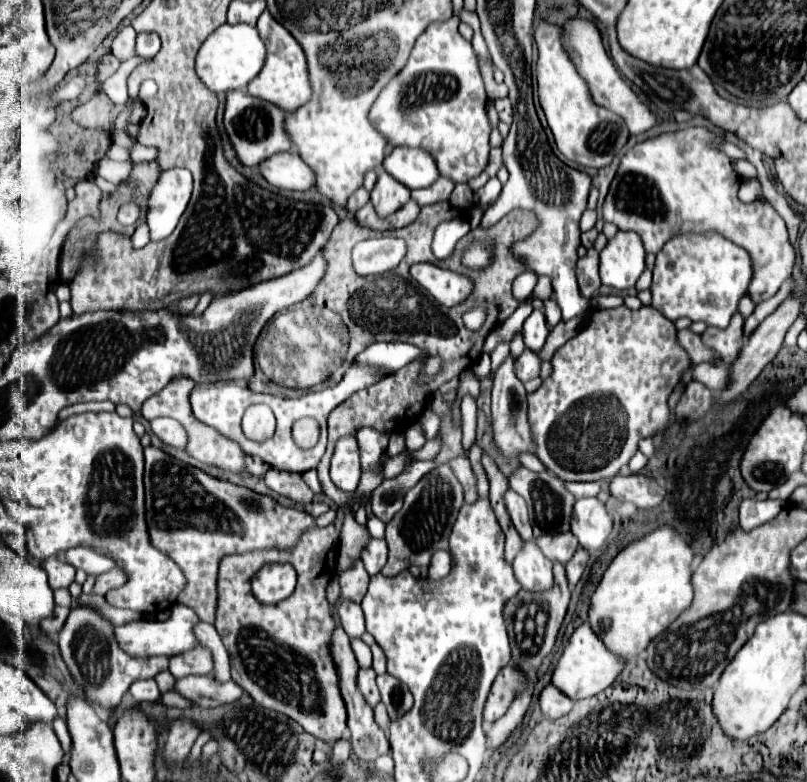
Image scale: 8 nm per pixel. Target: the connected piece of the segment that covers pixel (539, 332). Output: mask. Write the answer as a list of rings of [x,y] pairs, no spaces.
[[[534,310],[526,322],[524,322],[524,344],[526,348],[538,352],[546,344],[546,338],[550,334],[550,328],[546,326],[546,316],[542,310]]]

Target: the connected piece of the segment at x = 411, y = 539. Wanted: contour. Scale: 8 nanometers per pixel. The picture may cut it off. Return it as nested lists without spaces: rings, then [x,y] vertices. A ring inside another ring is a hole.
[[[448,464],[436,466],[426,478],[422,478],[414,488],[404,496],[404,506],[396,516],[386,524],[386,542],[388,542],[388,562],[382,568],[384,576],[396,576],[408,566],[412,566],[412,558],[420,558],[420,554],[434,554],[436,550],[448,550],[448,536],[456,522],[458,510],[462,508],[464,496],[462,486],[454,478]]]

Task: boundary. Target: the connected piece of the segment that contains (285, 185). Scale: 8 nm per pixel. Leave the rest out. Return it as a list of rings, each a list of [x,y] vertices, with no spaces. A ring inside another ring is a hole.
[[[294,150],[266,158],[260,172],[280,190],[312,190],[316,184],[316,172]]]

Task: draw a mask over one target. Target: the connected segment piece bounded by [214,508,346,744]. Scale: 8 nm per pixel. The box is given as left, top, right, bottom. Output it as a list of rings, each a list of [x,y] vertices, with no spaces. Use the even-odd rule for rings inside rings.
[[[340,508],[338,518],[330,526],[304,530],[298,542],[288,550],[266,548],[266,550],[224,556],[220,560],[218,618],[214,624],[230,654],[232,680],[238,686],[242,686],[260,706],[266,706],[268,710],[282,712],[294,718],[308,734],[328,744],[334,744],[346,736],[346,706],[342,704],[342,698],[338,694],[338,674],[334,674],[334,662],[326,658],[326,638],[330,636],[330,630],[334,630],[334,618],[330,618],[332,608],[326,600],[326,584],[332,578],[330,566],[336,566],[338,536],[344,524],[344,514],[346,510]],[[266,562],[288,562],[298,572],[298,584],[296,584],[294,594],[272,606],[258,604],[258,600],[254,600],[250,592],[250,578]]]

